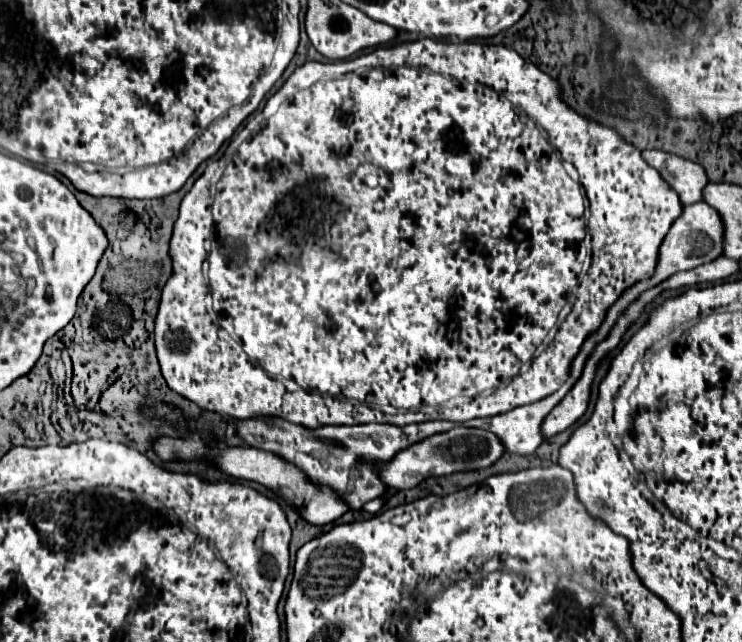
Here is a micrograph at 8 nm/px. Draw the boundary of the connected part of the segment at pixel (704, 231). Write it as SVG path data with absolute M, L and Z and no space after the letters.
M698 202L698 204L688 204L688 206L684 206L680 218L674 220L672 228L668 230L668 234L666 234L666 238L664 238L664 242L662 242L662 246L660 246L660 250L658 250L658 262L656 262L654 274L652 274L650 278L646 278L646 280L636 282L634 286L630 286L609 308L606 313L606 318L602 320L602 326L600 326L594 334L590 334L590 338L586 338L586 340L588 340L588 354L592 352L592 348L594 348L600 340L604 340L604 338L608 336L608 332L610 332L610 328L614 326L614 322L616 322L616 318L620 316L620 312L623 312L636 300L638 294L642 294L644 290L660 284L662 280L666 280L668 276L672 276L672 274L676 274L676 272L680 272L680 270L690 270L690 268L696 268L696 266L700 266L700 264L704 264L704 262L710 262L710 260L718 258L718 256L722 254L722 232L724 232L724 230L722 230L722 220L720 220L718 212L716 212L714 208L710 208L706 202Z

